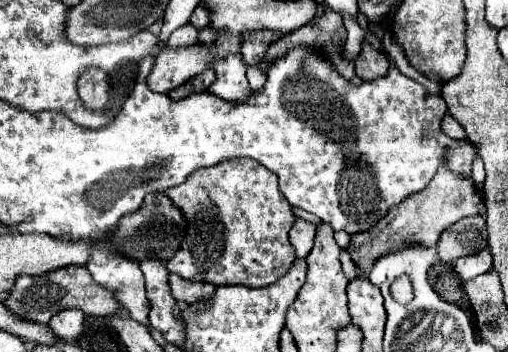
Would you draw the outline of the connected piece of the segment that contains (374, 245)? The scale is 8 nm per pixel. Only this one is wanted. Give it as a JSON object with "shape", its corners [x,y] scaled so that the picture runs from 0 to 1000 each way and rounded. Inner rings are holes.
{"shape":[[[872,446],[872,474],[864,474],[856,509],[833,543],[801,560],[801,571],[785,577],[785,588],[770,588],[770,599],[746,634],[738,634],[738,645],[695,668],[695,741],[719,776],[726,776],[746,724],[754,724],[758,713],[778,713],[797,690],[829,690],[837,702],[856,702],[872,651],[919,611],[943,611],[943,582],[951,577],[951,565],[951,548],[935,537],[931,514],[911,509],[911,497],[896,497],[880,474],[880,446]]]}

